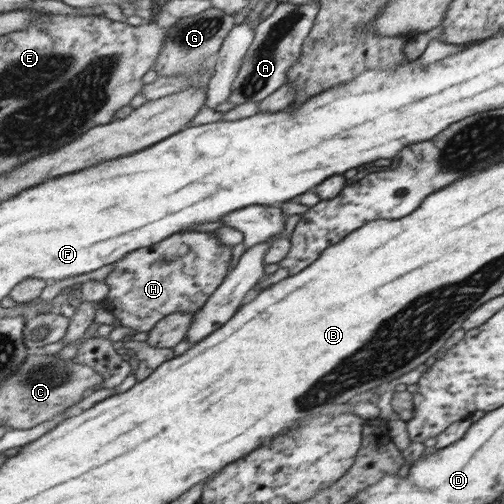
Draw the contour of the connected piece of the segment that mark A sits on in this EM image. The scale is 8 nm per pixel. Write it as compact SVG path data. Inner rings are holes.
M317 1L306 4L278 3L272 15L259 23L253 44L233 82L231 104L260 103L286 84L288 70L299 60L304 42L315 26L320 5L321 2Z

